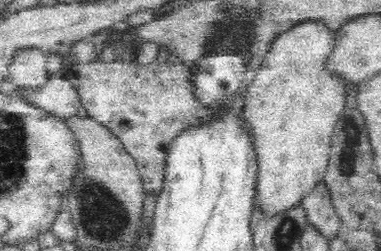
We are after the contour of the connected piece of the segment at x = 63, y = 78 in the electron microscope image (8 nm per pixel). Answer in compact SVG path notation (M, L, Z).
M63 69L51 75L43 87L26 89L23 97L60 120L69 119L81 106L79 93Z

